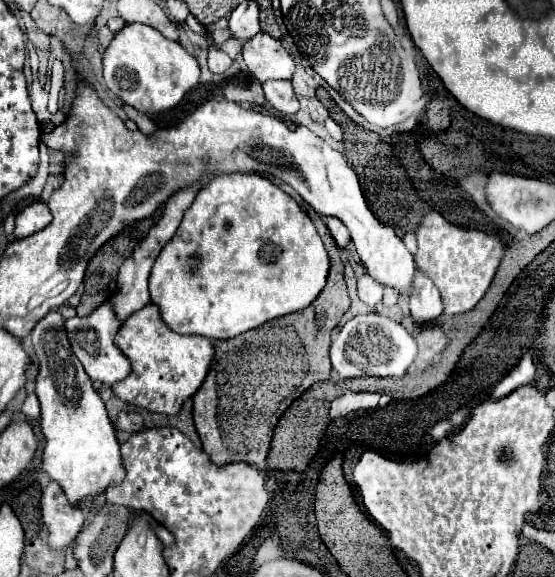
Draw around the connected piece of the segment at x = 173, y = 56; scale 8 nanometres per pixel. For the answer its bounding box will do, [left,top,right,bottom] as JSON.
[102,23,200,115]

